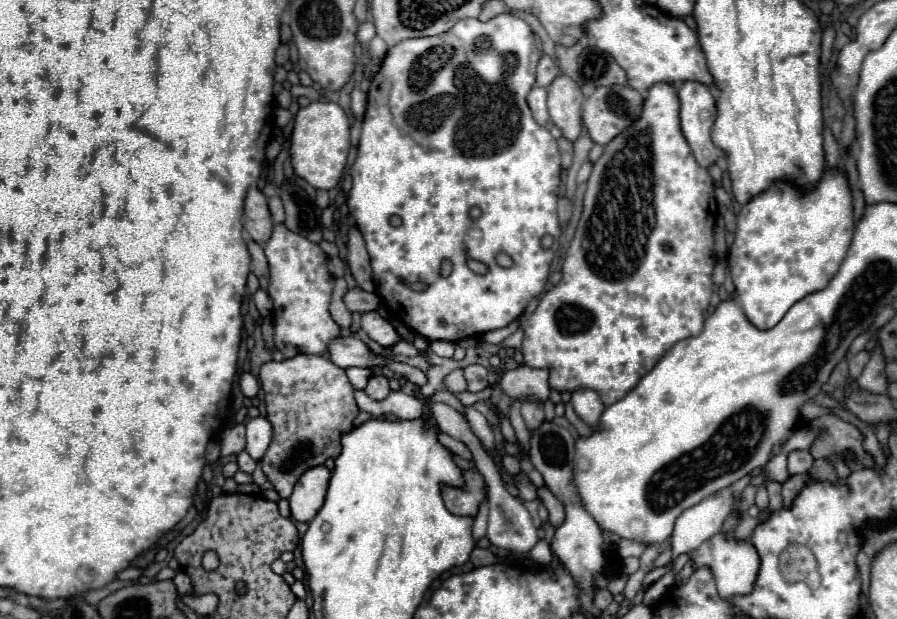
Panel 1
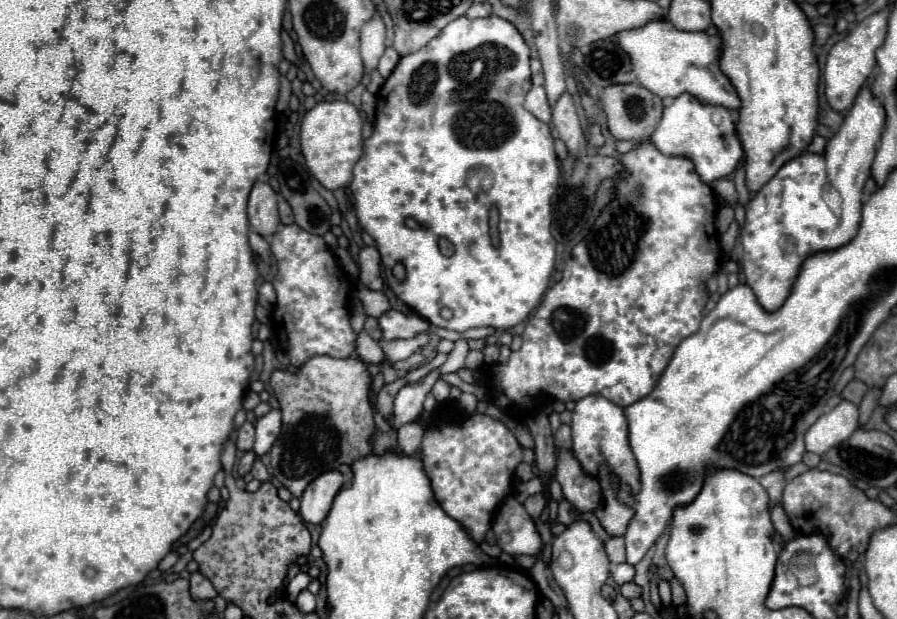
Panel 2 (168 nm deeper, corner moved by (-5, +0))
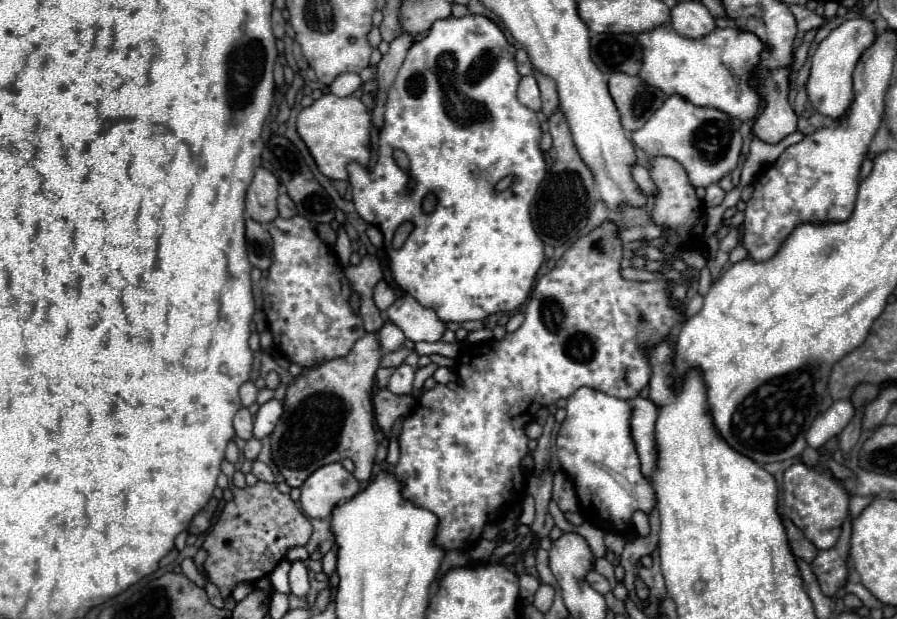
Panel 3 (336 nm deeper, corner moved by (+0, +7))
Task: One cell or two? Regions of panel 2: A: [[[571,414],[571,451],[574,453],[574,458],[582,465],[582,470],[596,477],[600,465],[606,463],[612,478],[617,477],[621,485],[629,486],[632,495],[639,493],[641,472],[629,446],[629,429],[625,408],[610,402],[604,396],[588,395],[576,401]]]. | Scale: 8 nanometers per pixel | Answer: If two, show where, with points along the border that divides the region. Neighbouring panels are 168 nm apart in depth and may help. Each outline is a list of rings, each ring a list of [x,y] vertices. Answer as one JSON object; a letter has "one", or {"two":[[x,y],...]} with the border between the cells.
{"A":"one"}

